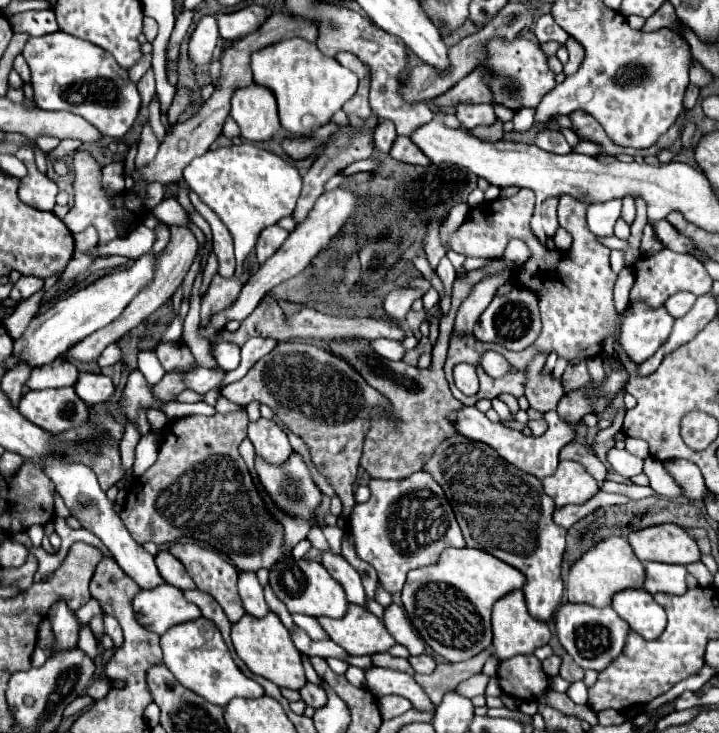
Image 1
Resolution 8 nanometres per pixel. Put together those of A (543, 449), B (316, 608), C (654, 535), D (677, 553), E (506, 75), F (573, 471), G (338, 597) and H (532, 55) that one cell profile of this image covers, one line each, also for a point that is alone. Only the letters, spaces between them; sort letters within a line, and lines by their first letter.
A
B G
C D
E H
F

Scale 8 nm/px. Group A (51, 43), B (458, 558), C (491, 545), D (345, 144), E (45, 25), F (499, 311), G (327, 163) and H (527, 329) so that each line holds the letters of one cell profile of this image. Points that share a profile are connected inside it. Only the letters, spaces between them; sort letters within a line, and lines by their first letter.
A
B
C
D G
E
F H

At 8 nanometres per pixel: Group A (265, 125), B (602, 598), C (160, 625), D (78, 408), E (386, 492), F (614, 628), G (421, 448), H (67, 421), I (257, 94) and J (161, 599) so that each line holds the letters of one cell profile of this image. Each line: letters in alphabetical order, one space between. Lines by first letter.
A I
B
C J
D H
E
F
G

